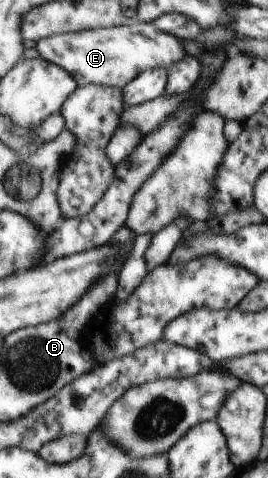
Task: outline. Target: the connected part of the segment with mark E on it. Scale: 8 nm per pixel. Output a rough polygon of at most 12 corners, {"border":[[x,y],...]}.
{"border":[[150,22],[38,40],[78,86],[123,88],[187,55]]}

